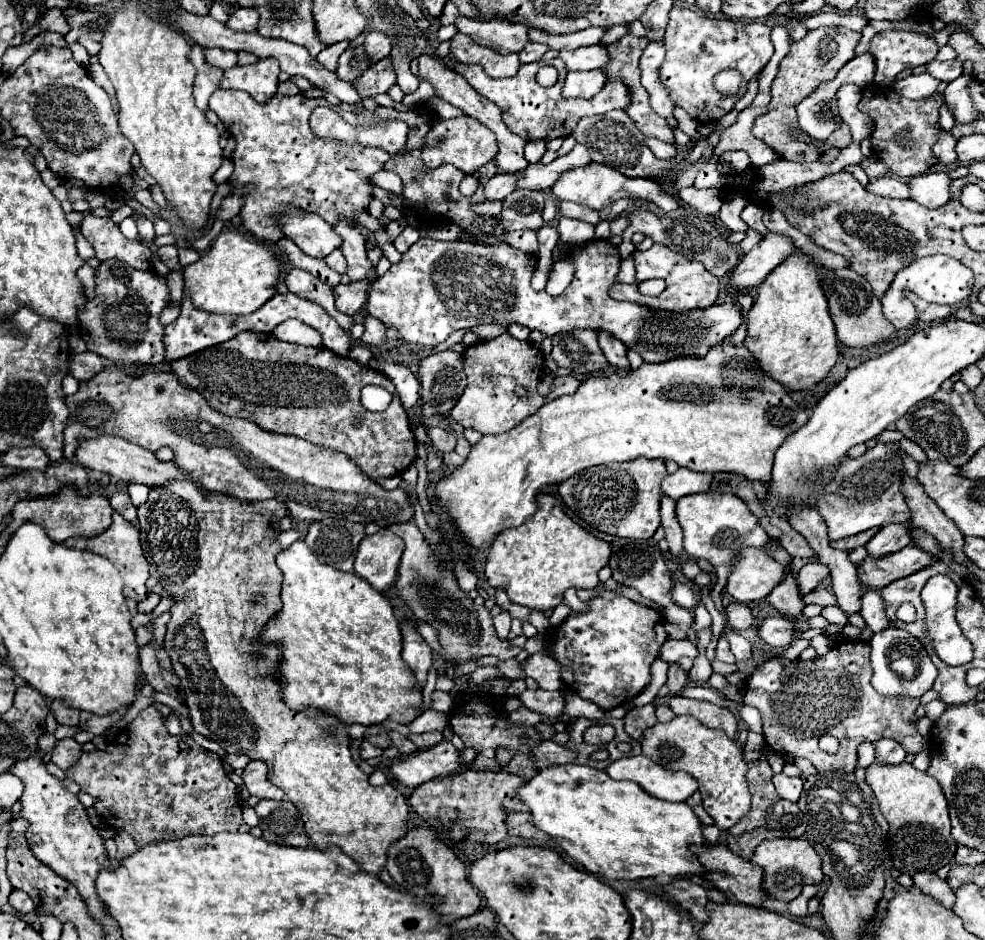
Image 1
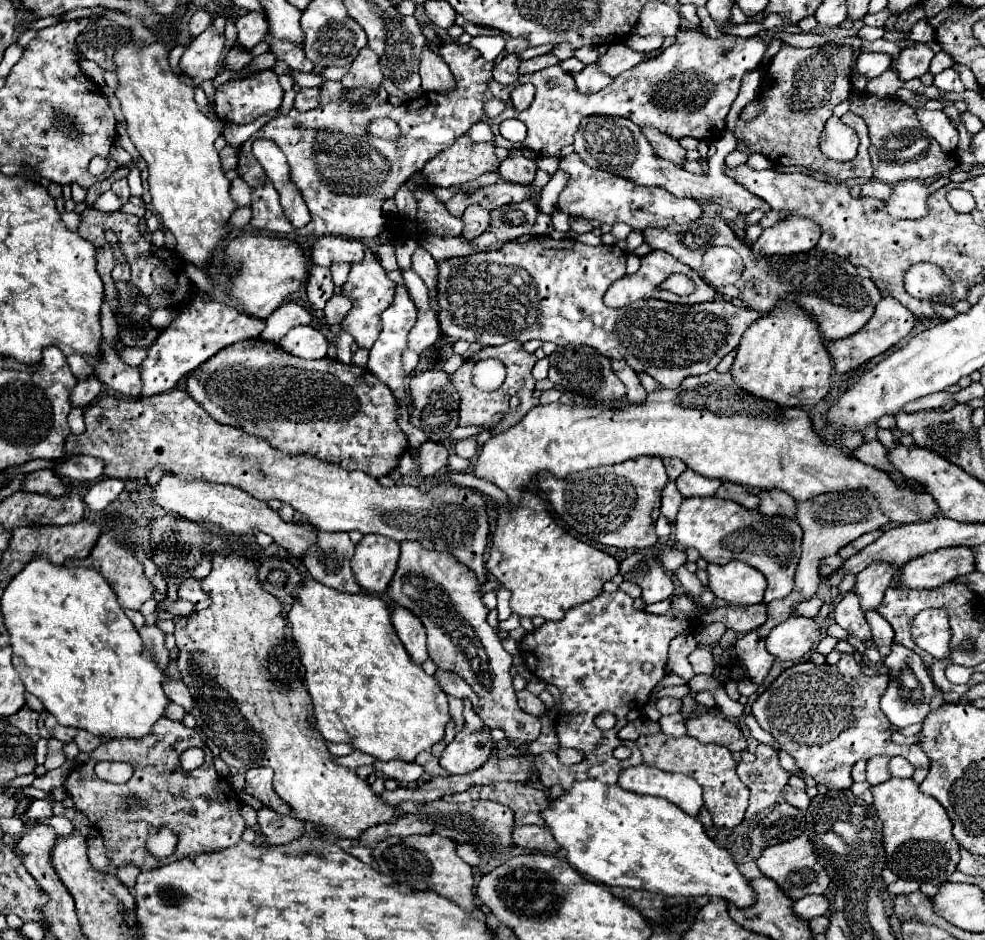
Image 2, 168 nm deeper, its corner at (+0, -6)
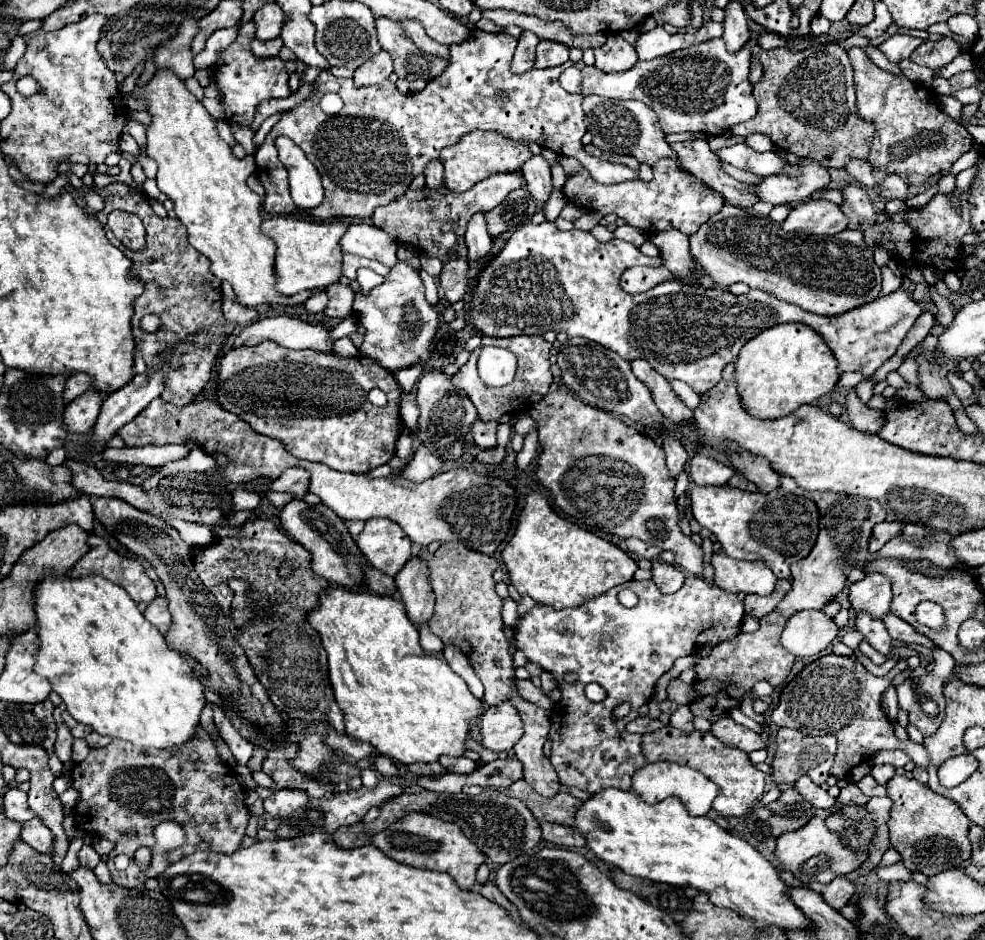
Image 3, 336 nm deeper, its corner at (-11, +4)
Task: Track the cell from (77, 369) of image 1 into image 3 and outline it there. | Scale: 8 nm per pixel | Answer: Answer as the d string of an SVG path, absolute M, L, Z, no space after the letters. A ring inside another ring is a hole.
M89 389L85 395L81 395L75 401L71 401L65 407L65 415L63 415L65 431L77 433L77 435L87 433L97 421L97 415L99 415L99 409L101 409L101 401L103 401L103 397L95 389Z

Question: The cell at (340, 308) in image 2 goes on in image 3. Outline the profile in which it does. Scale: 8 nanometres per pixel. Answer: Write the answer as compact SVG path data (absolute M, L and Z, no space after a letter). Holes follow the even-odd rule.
M329 285L325 287L325 293L329 295L329 303L323 309L323 313L327 317L337 317L337 319L345 319L351 315L353 311L353 289L349 285Z

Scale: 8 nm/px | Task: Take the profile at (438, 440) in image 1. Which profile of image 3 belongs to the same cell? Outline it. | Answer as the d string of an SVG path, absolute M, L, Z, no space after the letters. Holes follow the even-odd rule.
M419 445L413 459L407 463L407 467L399 471L399 477L411 479L413 483L421 483L425 479L435 477L441 471L441 467L443 467L443 461L437 459L433 453L429 453L423 445Z

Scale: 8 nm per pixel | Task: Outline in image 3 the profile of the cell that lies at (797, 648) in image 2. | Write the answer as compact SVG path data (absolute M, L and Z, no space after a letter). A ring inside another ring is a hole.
M801 611L787 621L781 633L781 645L797 657L813 657L829 649L837 633L837 625L825 613Z

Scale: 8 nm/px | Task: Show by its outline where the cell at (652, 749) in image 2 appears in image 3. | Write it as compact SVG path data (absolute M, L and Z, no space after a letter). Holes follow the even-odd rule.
M667 725L655 733L645 733L641 741L643 741L641 745L647 763L675 761L679 765L697 769L705 777L709 777L719 787L719 795L713 801L713 809L721 813L721 817L735 817L747 813L751 805L755 805L755 801L759 801L759 797L765 793L765 775L757 767L753 767L749 755L743 753L741 749L725 747L711 733L701 733L701 731L681 733L679 729Z

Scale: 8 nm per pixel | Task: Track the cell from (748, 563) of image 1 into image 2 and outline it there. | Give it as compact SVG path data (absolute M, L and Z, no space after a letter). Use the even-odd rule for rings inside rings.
M730 561L726 565L708 565L710 589L716 597L730 605L756 605L762 603L766 579L758 569L744 561Z

